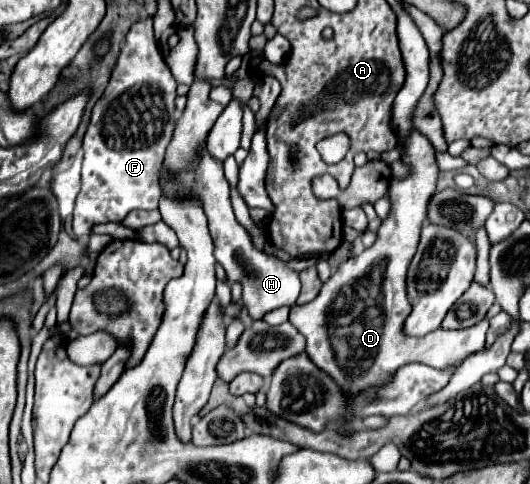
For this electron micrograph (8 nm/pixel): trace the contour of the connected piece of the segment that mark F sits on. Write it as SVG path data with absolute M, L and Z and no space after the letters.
M143 19L131 27L103 97L95 103L83 149L81 191L73 211L73 233L89 237L91 227L123 221L135 209L157 209L161 197L159 171L175 129L177 83L159 53L153 21Z

